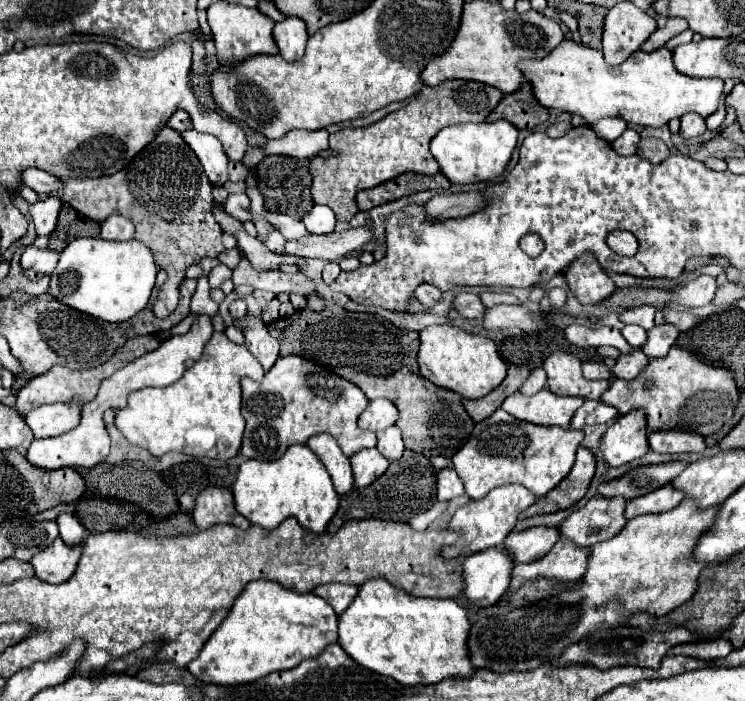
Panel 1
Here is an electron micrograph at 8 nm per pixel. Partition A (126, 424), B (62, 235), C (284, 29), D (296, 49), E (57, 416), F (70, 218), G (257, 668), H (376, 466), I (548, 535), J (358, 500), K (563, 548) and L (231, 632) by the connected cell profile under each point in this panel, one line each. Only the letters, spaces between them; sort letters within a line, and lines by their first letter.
A
B F
C D
E
G L
H
I
J
K

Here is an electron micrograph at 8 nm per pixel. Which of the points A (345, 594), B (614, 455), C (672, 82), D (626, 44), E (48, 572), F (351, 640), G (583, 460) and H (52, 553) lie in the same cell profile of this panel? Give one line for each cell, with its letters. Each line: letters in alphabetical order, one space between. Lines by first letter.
A
B
C
D
E H
F
G

